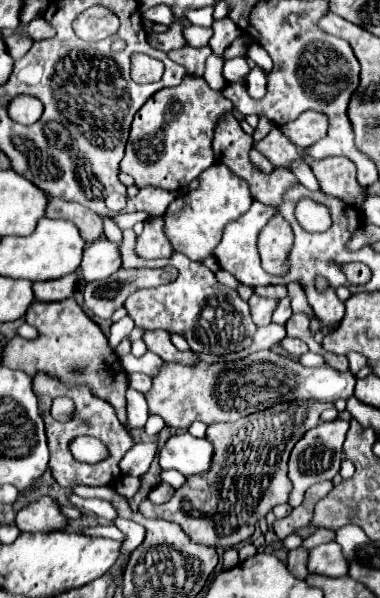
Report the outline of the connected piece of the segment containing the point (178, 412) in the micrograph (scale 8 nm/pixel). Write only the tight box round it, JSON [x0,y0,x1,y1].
[146,350,356,428]

